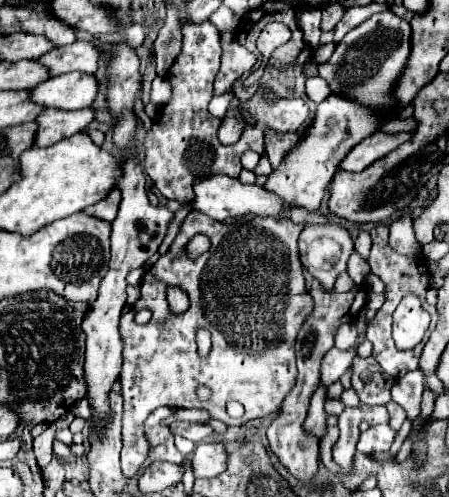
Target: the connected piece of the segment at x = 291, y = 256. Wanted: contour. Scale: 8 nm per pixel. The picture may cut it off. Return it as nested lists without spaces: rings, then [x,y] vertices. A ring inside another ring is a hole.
[[[190,211],[180,231],[166,255],[162,255],[150,269],[146,269],[140,285],[140,299],[132,305],[128,313],[120,319],[120,333],[124,339],[124,367],[120,373],[122,397],[124,397],[124,419],[122,419],[122,473],[124,477],[136,477],[150,453],[150,443],[144,435],[144,421],[160,405],[168,407],[186,407],[186,409],[208,409],[210,415],[226,425],[244,425],[252,419],[262,419],[274,413],[280,413],[286,393],[294,387],[296,381],[296,359],[294,343],[302,321],[314,309],[314,299],[306,291],[302,263],[298,259],[298,235],[302,227],[272,217],[238,217],[230,221],[214,221],[204,213]],[[204,233],[212,241],[212,249],[198,259],[186,259],[184,245],[196,235]],[[180,287],[190,297],[190,309],[178,317],[172,317],[166,301],[166,289]],[[140,309],[150,309],[154,315],[148,325],[136,325],[134,313]],[[198,327],[206,327],[212,333],[212,349],[206,357],[200,357],[194,341]],[[208,385],[212,397],[202,403],[196,397],[196,387]],[[238,401],[244,407],[240,419],[232,419],[226,413],[226,403]]]

